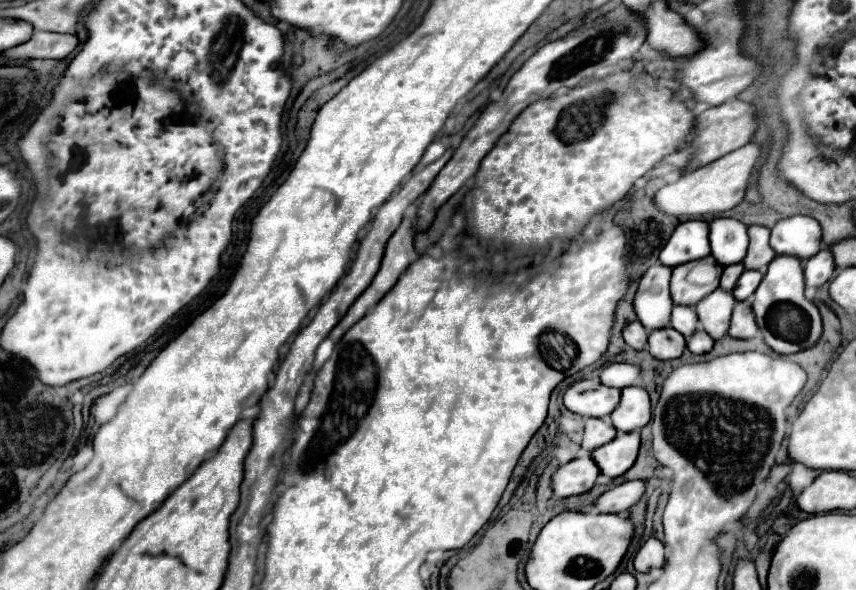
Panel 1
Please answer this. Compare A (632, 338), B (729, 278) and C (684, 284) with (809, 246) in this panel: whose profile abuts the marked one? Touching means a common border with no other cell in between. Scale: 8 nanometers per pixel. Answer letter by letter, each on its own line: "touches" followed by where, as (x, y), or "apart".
A: apart
B: apart
C: apart

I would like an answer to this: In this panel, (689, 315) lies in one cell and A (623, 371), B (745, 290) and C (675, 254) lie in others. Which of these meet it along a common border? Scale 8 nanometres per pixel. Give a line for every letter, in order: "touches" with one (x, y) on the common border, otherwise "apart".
A: apart
B: apart
C: apart

